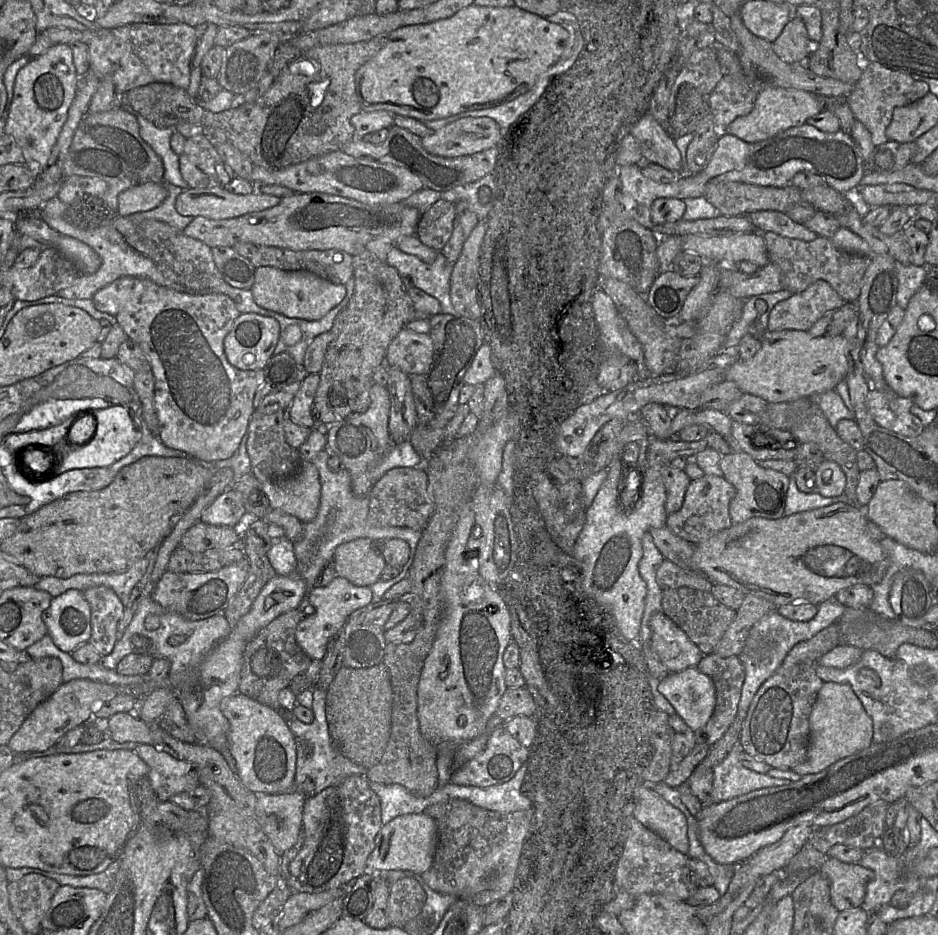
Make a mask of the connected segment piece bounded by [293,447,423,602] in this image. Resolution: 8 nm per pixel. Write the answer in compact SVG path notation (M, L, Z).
M326 447L312 460L318 470L321 484L320 506L317 516L312 521L303 523L302 536L297 541L293 542L298 561L297 573L302 576L309 591L314 587L316 577L323 567L333 561L334 553L340 545L358 538L368 538L373 541L386 541L393 538L402 539L410 545L410 557L400 574L393 580L379 580L371 586L373 602L385 600L384 594L396 583L408 577L423 531L417 531L406 527L368 526L370 492L365 496L357 497L351 488L351 476L349 471L345 468L339 472L331 471L328 466L328 459L330 456L330 452Z

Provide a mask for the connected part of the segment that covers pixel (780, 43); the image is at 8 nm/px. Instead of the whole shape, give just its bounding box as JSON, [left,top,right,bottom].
[772,15,813,64]

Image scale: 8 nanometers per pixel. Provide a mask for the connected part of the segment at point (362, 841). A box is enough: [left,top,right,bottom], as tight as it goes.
[285,776,383,893]

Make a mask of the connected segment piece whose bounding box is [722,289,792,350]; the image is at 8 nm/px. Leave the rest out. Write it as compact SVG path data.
M787 289L767 291L751 297L742 304L740 317L733 323L722 345L722 350L736 350L740 340L747 334L760 335L767 330L768 318L771 309L780 301L792 295Z

